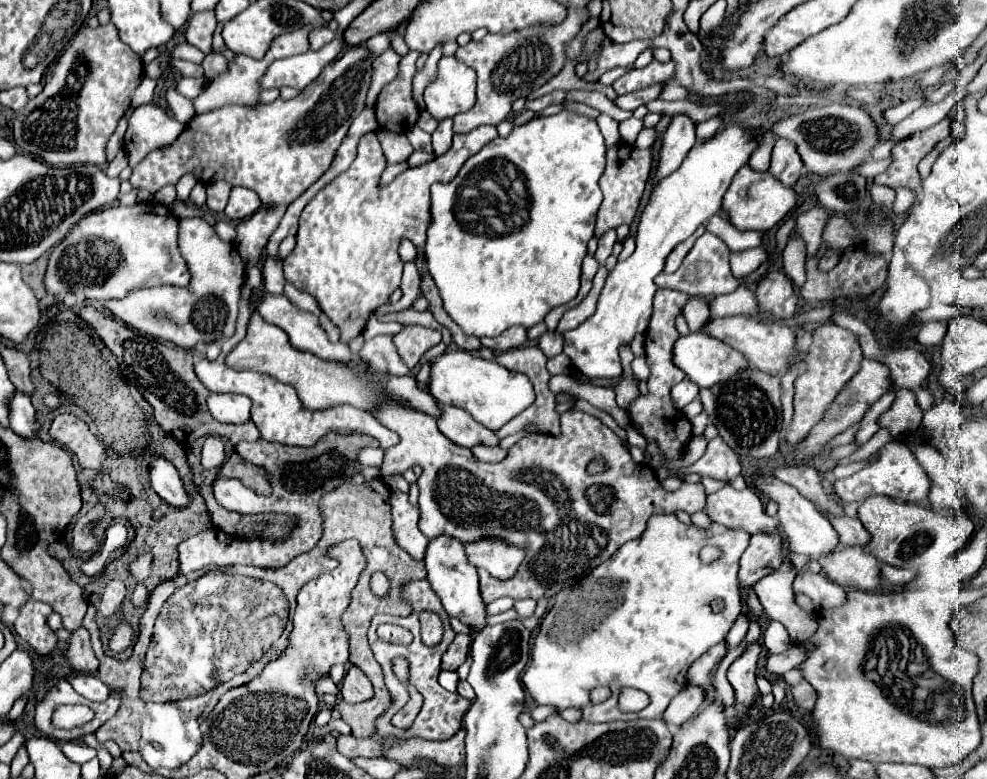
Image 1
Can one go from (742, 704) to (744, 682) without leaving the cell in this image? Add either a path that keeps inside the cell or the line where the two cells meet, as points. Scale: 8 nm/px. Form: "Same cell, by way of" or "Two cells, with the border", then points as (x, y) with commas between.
Same cell, by way of (748, 692)

